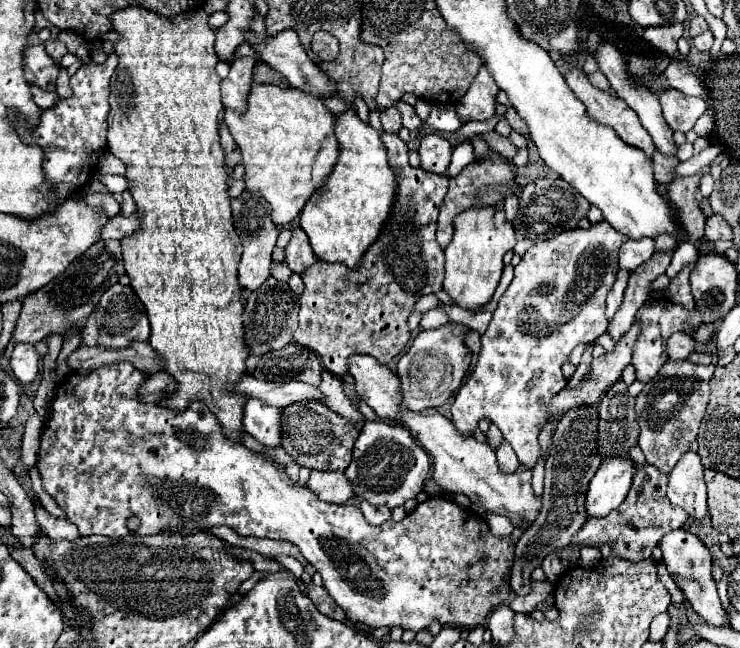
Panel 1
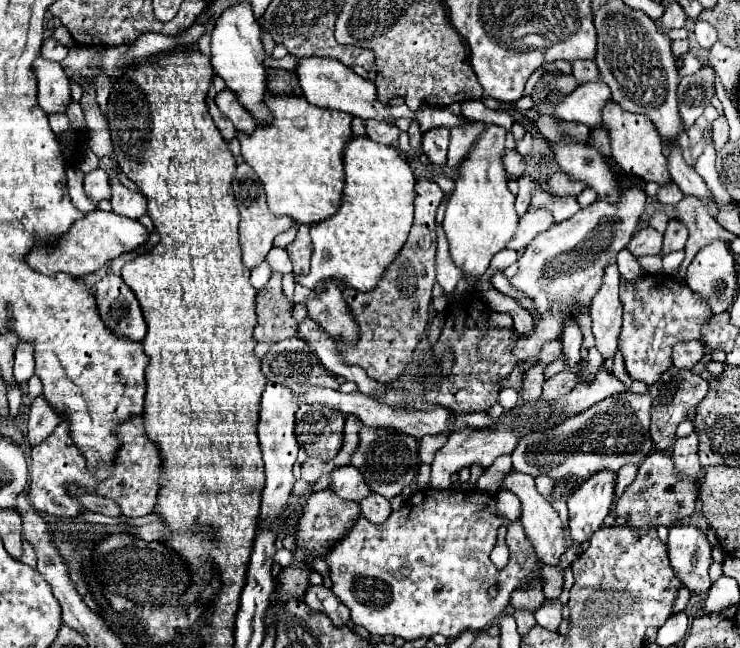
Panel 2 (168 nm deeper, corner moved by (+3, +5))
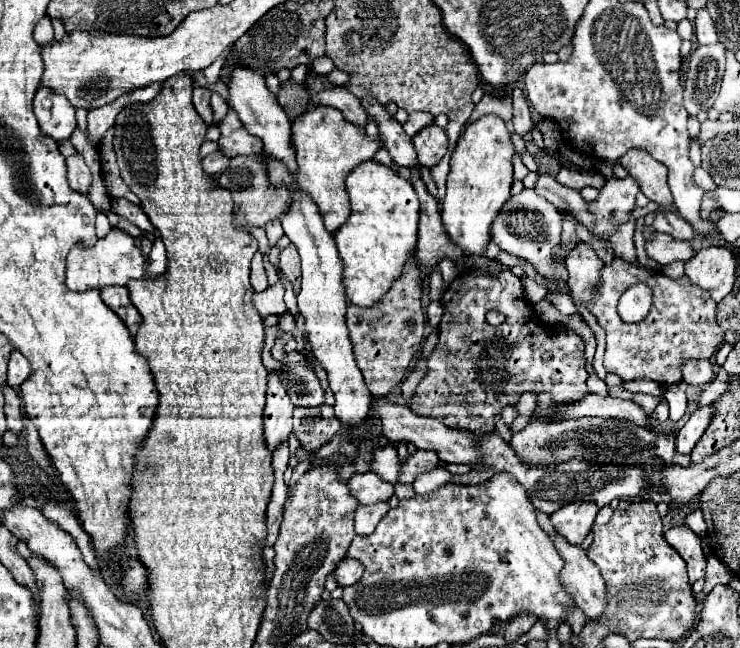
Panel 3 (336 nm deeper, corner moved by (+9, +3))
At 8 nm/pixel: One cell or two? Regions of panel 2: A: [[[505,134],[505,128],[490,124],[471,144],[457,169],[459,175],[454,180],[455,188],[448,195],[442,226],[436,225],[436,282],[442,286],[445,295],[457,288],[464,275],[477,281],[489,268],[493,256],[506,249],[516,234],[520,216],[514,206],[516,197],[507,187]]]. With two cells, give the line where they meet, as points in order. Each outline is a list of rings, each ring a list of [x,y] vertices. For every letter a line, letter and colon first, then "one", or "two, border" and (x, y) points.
A: two, border (442, 226), (450, 258), (464, 274)

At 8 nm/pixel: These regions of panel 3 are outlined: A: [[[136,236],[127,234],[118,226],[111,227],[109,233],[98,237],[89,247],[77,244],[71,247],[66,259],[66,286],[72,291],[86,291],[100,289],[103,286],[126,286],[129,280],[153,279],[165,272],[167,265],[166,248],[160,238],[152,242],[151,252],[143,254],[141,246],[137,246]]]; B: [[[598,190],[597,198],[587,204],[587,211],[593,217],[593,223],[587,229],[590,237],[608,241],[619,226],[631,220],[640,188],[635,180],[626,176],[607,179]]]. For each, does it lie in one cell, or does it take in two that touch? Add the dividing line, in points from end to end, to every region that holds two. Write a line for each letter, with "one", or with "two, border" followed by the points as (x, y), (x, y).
A: one
B: one

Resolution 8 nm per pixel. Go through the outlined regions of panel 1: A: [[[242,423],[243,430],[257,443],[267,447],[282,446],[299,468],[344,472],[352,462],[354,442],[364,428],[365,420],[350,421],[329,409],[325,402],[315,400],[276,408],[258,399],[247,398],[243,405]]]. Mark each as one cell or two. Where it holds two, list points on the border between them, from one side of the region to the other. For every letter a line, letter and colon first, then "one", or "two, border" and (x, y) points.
A: two, border (281, 408), (279, 417), (281, 445)

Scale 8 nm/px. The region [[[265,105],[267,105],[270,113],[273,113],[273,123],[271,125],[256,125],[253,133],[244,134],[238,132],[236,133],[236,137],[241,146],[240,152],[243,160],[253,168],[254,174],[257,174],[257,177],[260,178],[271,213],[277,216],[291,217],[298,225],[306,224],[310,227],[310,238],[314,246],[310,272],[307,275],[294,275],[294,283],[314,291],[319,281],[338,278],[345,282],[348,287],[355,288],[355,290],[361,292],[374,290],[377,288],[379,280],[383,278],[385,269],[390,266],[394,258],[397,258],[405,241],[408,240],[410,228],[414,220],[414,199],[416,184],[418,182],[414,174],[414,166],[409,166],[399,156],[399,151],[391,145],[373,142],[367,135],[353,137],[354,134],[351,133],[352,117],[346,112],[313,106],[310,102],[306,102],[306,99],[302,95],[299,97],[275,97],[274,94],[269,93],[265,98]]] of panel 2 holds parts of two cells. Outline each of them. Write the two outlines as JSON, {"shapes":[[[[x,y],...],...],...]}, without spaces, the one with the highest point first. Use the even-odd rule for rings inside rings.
{"shapes":[[[[270,94],[265,98],[270,113],[273,113],[271,125],[256,125],[250,134],[236,133],[241,146],[243,160],[253,168],[264,188],[269,210],[277,216],[293,218],[298,225],[311,227],[336,214],[342,204],[346,175],[344,172],[344,150],[352,140],[352,117],[346,112],[313,106],[304,96],[275,97]]],[[[367,135],[352,137],[344,150],[345,187],[342,204],[336,214],[323,222],[314,223],[310,227],[310,238],[314,246],[310,272],[307,275],[294,275],[294,283],[314,291],[319,281],[338,278],[350,288],[361,292],[370,292],[377,288],[383,278],[385,269],[397,258],[405,241],[408,240],[414,220],[414,199],[416,184],[414,166],[409,166],[399,151],[391,145],[373,142]]]]}

